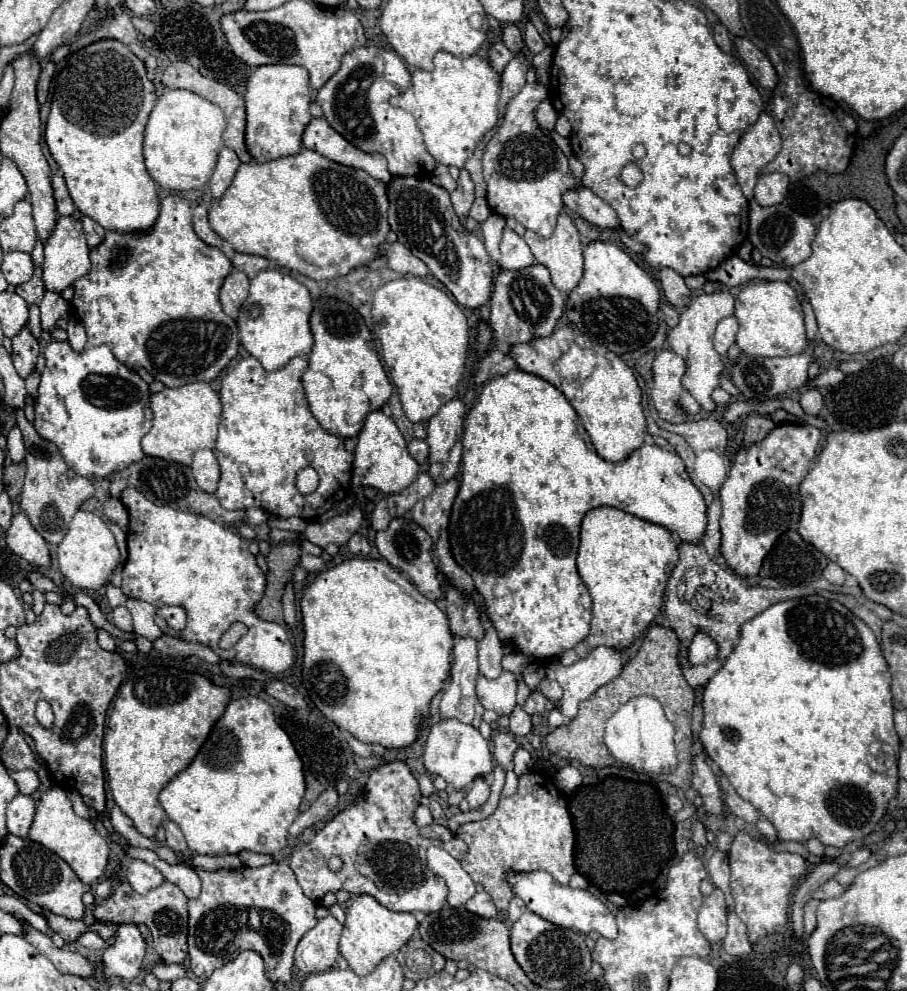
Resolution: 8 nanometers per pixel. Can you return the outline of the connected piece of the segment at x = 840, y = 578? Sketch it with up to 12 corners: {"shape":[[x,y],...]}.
{"shape":[[835,563],[823,569],[823,577],[833,585],[845,583],[845,571]]}

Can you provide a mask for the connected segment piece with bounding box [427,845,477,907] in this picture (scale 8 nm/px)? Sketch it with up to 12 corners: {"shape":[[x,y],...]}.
{"shape":[[441,847],[427,849],[429,869],[449,887],[447,903],[465,905],[475,883]]}

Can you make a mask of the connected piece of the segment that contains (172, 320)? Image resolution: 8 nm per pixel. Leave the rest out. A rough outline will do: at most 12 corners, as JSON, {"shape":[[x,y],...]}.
{"shape":[[187,199],[107,231],[73,283],[87,345],[167,387],[237,355],[233,265]]}

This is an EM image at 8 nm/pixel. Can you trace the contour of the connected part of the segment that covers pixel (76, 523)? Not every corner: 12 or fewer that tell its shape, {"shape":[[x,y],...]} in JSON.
{"shape":[[77,511],[57,545],[79,589],[109,583],[121,555],[107,523]]}

